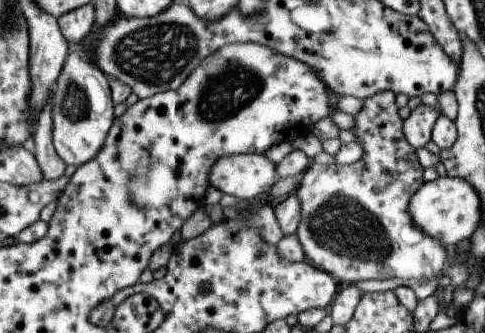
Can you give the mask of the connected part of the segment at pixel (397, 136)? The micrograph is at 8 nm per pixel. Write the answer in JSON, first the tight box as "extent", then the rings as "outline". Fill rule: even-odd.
{"extent":[293,91,446,285],"outline":[[[391,91],[378,92],[370,97],[362,100],[362,107],[353,115],[354,126],[351,128],[355,135],[355,141],[362,148],[362,155],[358,161],[351,164],[316,164],[310,163],[308,167],[301,174],[301,181],[293,191],[300,206],[300,219],[297,225],[295,234],[296,239],[300,243],[303,251],[303,259],[312,267],[318,268],[324,273],[330,274],[334,283],[349,283],[353,285],[356,281],[364,281],[365,279],[430,279],[438,274],[440,270],[446,267],[446,247],[444,247],[438,240],[424,235],[410,219],[410,214],[407,212],[407,203],[410,196],[423,184],[422,171],[423,168],[417,160],[414,148],[406,141],[402,133],[403,120],[397,114],[396,103],[394,102],[394,93]]]}

